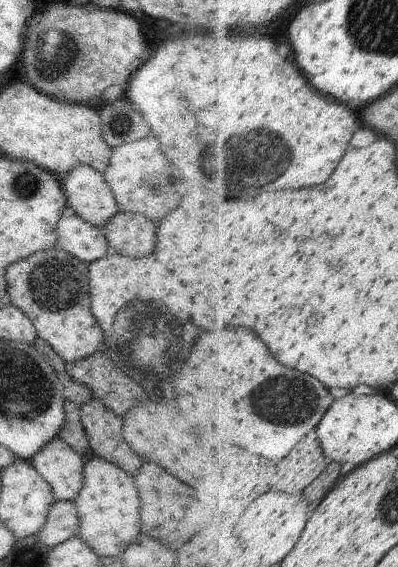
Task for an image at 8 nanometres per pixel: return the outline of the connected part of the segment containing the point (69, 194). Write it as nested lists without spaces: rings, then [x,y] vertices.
[[[79,165],[69,174],[61,178],[62,189],[66,195],[67,206],[74,209],[76,216],[81,217],[86,223],[97,228],[103,228],[111,217],[118,213],[118,205],[112,190],[104,181],[103,173],[89,165]]]

